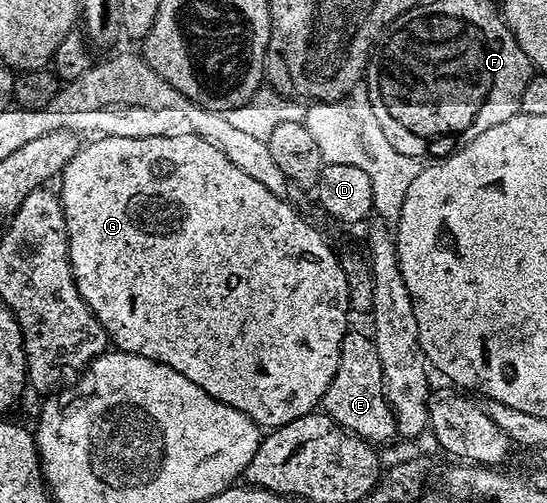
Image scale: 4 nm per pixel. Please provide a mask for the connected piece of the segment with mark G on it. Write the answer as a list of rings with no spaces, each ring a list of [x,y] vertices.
[[[98,136],[87,142],[90,143],[87,146],[85,143],[78,149],[76,156],[72,156],[72,160],[68,160],[68,164],[62,170],[60,175],[60,183],[62,182],[60,197],[64,220],[66,221],[68,236],[70,237],[70,263],[72,264],[72,272],[76,280],[76,288],[80,292],[80,296],[88,304],[88,308],[98,317],[100,324],[106,329],[109,341],[119,350],[139,354],[148,360],[156,360],[157,362],[168,364],[170,368],[176,368],[176,372],[180,372],[180,376],[188,376],[188,380],[192,380],[192,384],[204,388],[204,392],[211,394],[218,402],[223,402],[232,408],[241,410],[259,428],[283,426],[300,416],[311,413],[321,403],[322,397],[326,395],[326,389],[330,387],[332,380],[336,376],[338,365],[340,364],[342,341],[348,327],[351,325],[350,294],[352,294],[352,287],[348,284],[348,280],[344,276],[344,268],[340,268],[340,260],[334,255],[334,247],[330,245],[326,235],[309,220],[298,222],[297,213],[299,211],[295,207],[289,206],[287,202],[280,200],[276,196],[272,196],[272,192],[268,192],[264,188],[264,184],[252,180],[252,176],[242,174],[240,168],[236,168],[236,164],[232,164],[232,160],[228,160],[228,156],[224,156],[224,152],[220,152],[220,148],[208,144],[208,140],[204,140],[200,136],[144,136],[143,138],[129,138],[128,136],[107,138]]]

